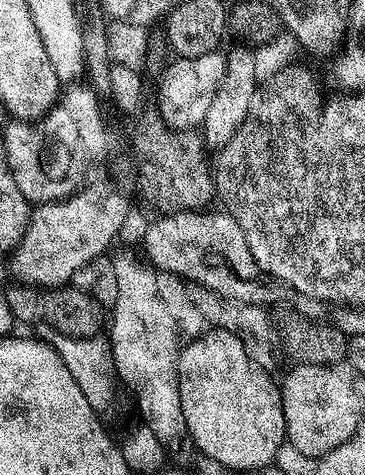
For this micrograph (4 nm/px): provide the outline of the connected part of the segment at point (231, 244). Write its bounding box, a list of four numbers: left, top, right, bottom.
[144,211,277,306]

